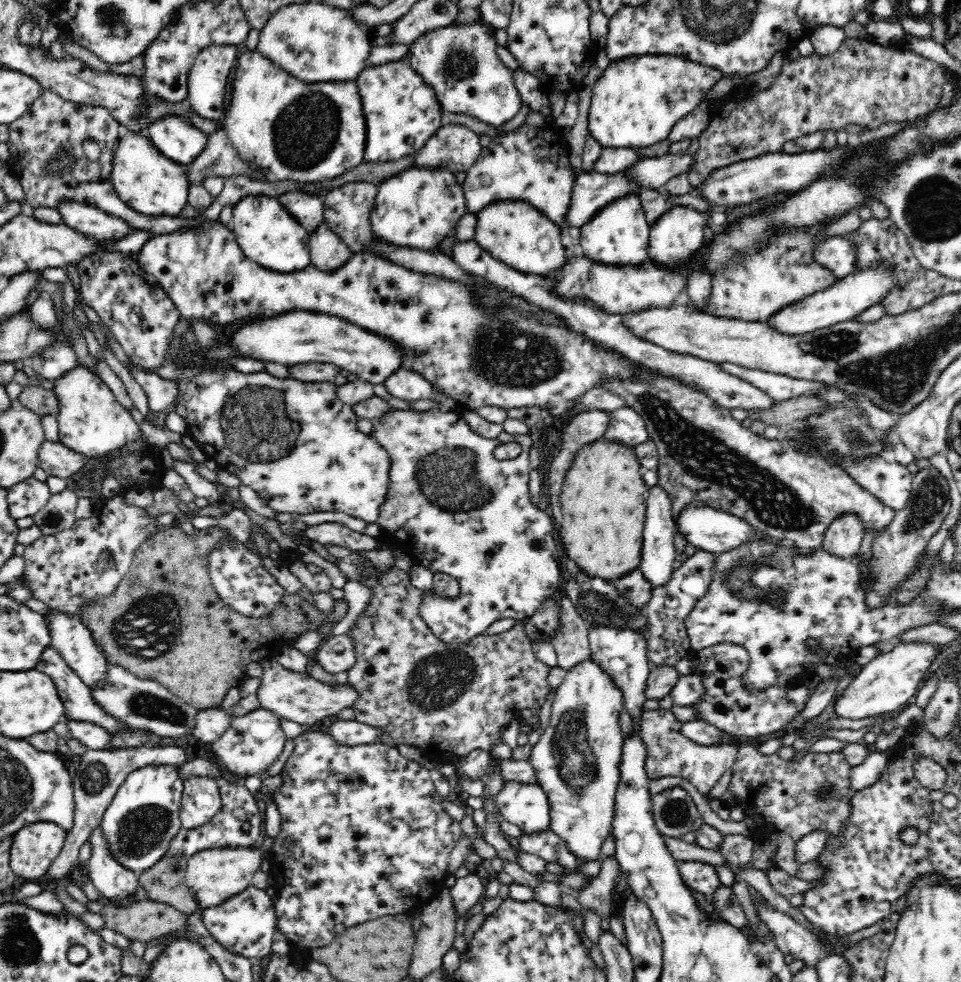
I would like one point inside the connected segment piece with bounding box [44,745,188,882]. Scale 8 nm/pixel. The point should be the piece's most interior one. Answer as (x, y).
(96, 776)

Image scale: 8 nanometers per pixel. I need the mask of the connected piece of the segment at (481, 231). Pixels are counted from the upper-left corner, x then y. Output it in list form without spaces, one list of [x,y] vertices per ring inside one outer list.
[[[500,201],[476,213],[476,242],[496,260],[526,274],[550,276],[566,264],[566,248],[562,246],[561,227],[535,206],[524,201]]]

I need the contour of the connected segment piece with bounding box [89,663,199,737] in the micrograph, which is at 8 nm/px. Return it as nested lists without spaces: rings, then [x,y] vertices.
[[[108,663],[103,687],[89,689],[91,697],[106,714],[133,729],[146,729],[158,736],[181,737],[190,734],[198,709],[172,694],[155,680],[141,679],[124,668]]]

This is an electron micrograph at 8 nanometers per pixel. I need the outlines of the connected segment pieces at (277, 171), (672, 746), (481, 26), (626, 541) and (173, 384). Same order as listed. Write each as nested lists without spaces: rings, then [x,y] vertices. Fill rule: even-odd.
[[[257,49],[244,53],[236,63],[232,104],[224,114],[222,126],[242,159],[262,168],[277,181],[311,184],[338,178],[363,161],[366,118],[355,81],[304,83],[276,66]]]
[[[671,709],[644,711],[639,720],[639,737],[645,744],[647,757],[645,769],[651,779],[662,776],[680,776],[696,786],[701,795],[706,796],[734,764],[738,748],[735,745],[701,745],[680,732],[682,722]]]
[[[474,14],[476,19],[472,24],[450,24],[442,28],[434,28],[422,34],[415,42],[410,44],[410,51],[406,55],[412,69],[420,74],[422,80],[434,89],[437,101],[442,112],[448,116],[452,113],[464,113],[478,119],[492,127],[511,121],[523,106],[522,98],[516,88],[512,72],[498,57],[495,29]]]
[[[604,437],[580,448],[570,470],[566,472],[564,488],[560,496],[564,522],[560,524],[558,535],[567,557],[591,578],[602,578],[611,583],[618,578],[624,578],[625,574],[638,569],[641,564],[642,526],[644,526],[644,512],[647,507],[644,500],[649,493],[642,475],[643,469],[634,453],[634,447],[618,441],[606,441]]]
[[[132,367],[129,372],[133,373],[136,382],[146,391],[149,409],[154,412],[166,411],[166,408],[175,402],[176,396],[181,395],[178,389],[180,382],[164,379],[156,373],[148,373],[138,367]]]

